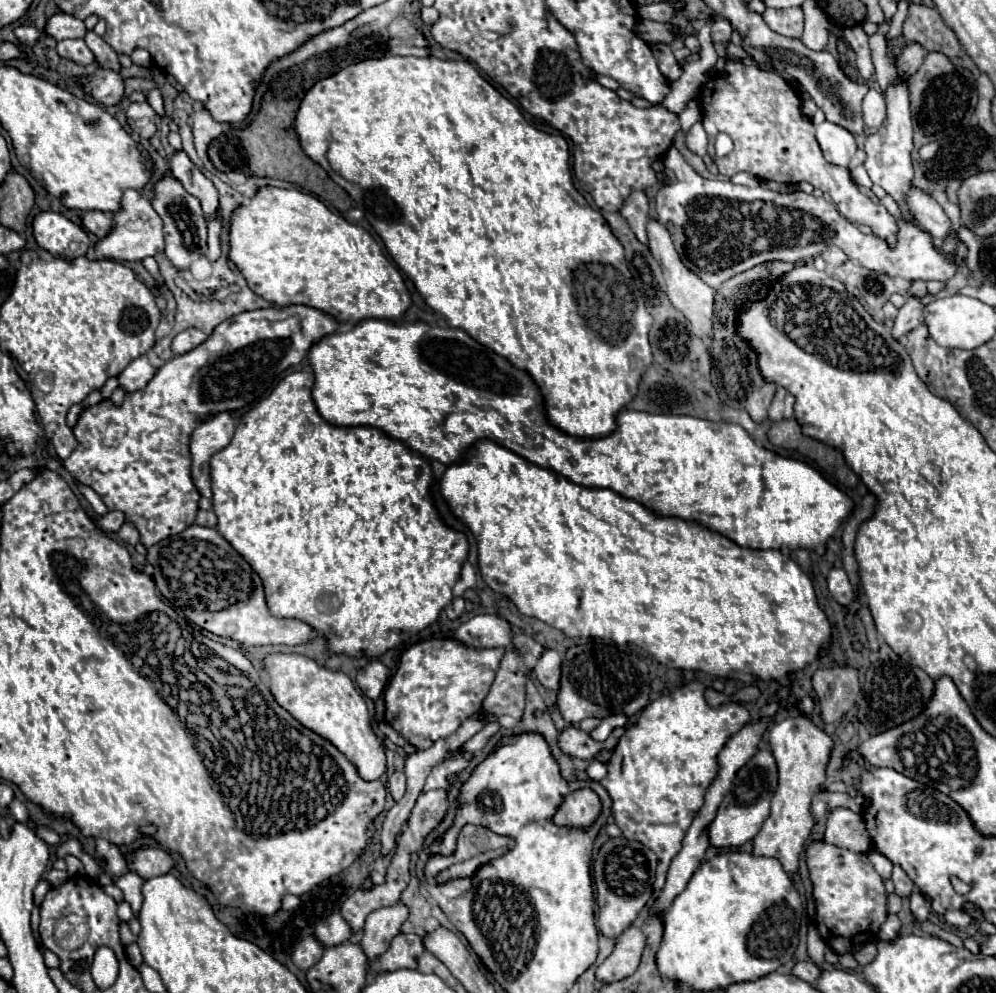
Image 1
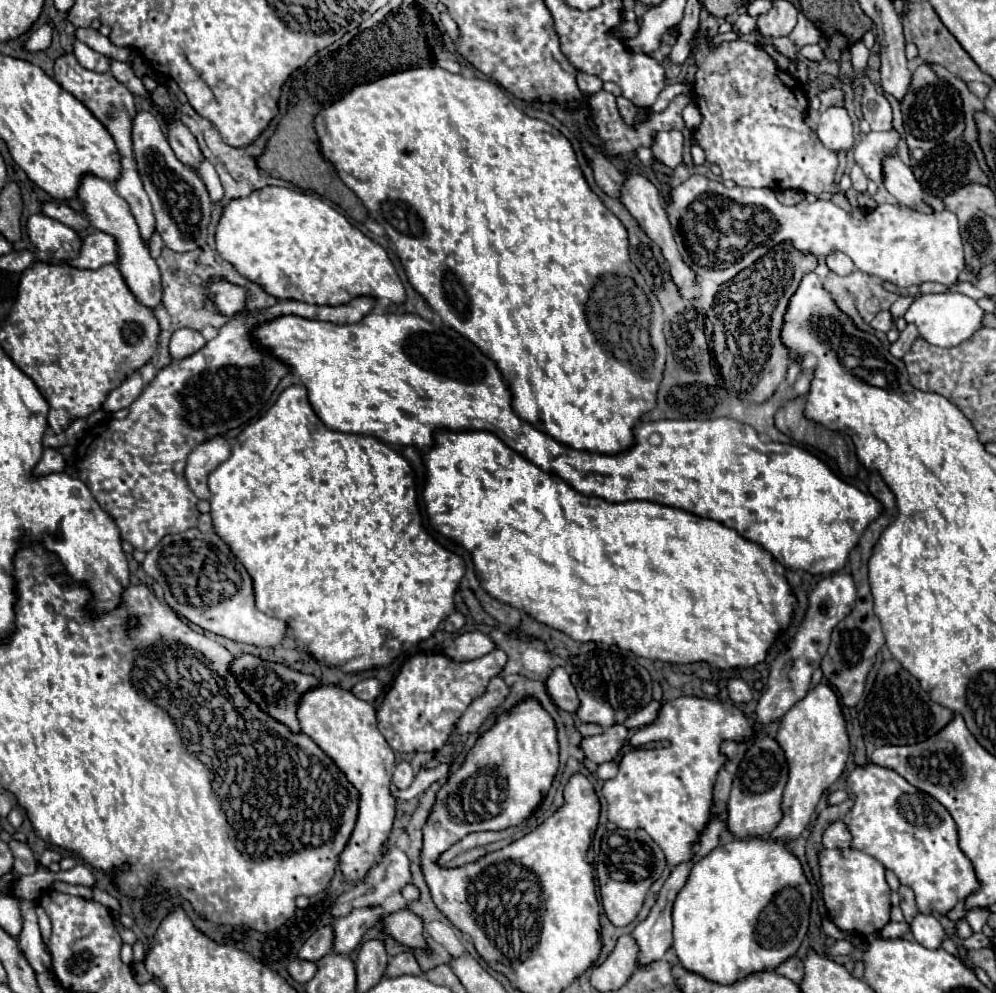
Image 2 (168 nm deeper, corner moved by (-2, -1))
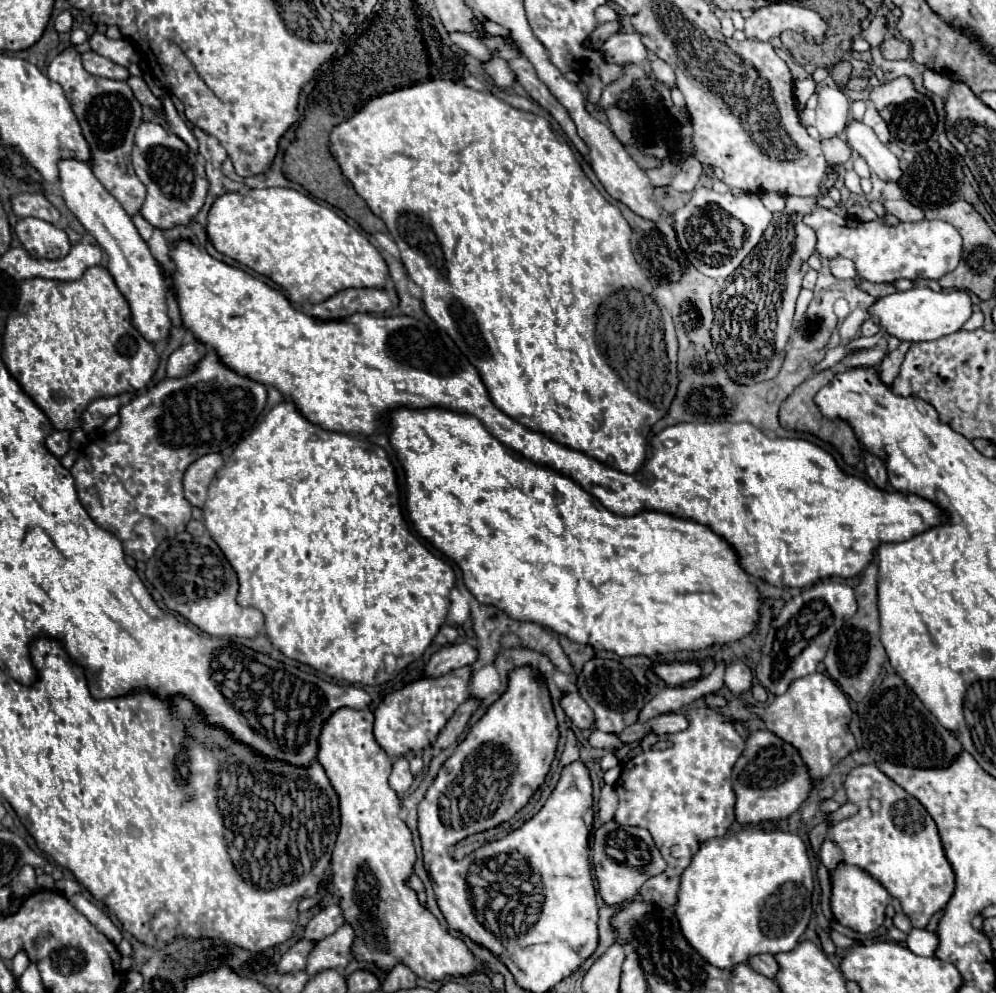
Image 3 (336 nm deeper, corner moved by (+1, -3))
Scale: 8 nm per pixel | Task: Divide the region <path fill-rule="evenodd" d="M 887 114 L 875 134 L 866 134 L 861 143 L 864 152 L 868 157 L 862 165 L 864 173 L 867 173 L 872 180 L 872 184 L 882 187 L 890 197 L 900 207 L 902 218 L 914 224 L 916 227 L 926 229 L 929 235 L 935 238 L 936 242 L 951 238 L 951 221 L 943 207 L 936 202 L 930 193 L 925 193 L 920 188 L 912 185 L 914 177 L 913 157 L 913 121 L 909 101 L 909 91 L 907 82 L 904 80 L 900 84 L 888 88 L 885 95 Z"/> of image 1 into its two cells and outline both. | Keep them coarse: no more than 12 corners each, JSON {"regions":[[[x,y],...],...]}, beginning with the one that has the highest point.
{"regions":[[[907,82],[888,88],[887,114],[861,146],[872,184],[922,227],[907,202],[915,174]],[[912,187],[908,206],[936,242],[951,238],[951,221],[930,193]]]}

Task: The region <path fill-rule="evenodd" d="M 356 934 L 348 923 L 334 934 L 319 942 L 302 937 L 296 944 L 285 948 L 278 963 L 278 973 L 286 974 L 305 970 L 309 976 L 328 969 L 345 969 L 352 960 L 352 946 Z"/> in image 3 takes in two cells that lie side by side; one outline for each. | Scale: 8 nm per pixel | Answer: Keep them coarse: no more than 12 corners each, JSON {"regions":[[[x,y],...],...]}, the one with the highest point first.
{"regions":[[[348,923],[315,943],[307,959],[309,976],[345,969],[356,934]],[[302,937],[285,948],[278,973],[305,970],[314,941]]]}

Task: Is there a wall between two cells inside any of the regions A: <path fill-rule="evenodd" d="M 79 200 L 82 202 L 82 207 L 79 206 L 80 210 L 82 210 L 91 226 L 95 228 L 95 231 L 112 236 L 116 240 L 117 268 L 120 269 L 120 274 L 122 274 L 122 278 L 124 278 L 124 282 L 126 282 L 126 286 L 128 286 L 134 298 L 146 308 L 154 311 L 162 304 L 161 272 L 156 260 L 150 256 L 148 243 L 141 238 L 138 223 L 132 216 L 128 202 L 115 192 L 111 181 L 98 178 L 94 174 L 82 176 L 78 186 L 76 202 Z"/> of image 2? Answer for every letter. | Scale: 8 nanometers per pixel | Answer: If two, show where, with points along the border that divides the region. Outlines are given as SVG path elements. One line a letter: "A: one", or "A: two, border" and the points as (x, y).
A: one

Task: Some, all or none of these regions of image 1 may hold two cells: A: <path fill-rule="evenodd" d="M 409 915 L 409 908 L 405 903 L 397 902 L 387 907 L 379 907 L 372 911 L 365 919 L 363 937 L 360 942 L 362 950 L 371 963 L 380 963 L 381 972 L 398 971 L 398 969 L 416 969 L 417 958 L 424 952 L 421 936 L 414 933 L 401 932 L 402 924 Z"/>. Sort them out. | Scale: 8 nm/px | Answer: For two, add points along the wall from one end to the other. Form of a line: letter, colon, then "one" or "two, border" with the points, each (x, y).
A: two, border (400, 932), (389, 942), (386, 949), (375, 961)

